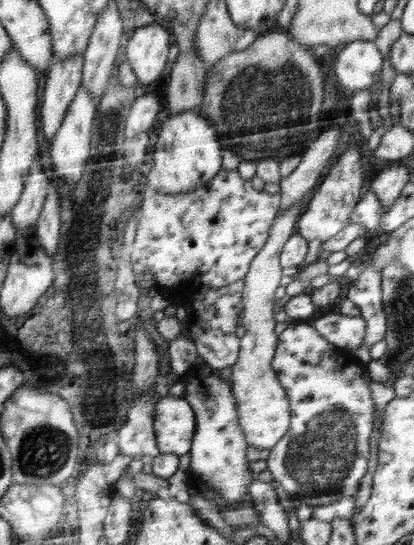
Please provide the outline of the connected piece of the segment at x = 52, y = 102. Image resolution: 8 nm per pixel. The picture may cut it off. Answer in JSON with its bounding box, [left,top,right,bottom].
[41,57,84,148]

